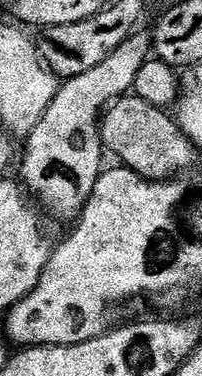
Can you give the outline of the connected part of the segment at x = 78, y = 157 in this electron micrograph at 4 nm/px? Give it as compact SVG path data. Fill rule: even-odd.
M135 32L128 40L124 40L124 44L120 44L120 48L116 48L116 52L108 56L108 60L100 60L96 68L88 72L80 72L80 76L75 78L65 79L59 85L52 104L48 104L44 116L40 116L40 124L36 124L36 128L32 128L32 132L24 140L26 151L22 154L23 179L21 178L21 181L32 195L33 201L45 213L47 210L58 222L70 224L81 218L82 210L92 196L92 188L96 188L96 180L104 169L104 163L102 163L104 147L98 131L100 119L106 107L114 99L129 95L135 89L140 68L152 58L151 35L142 33Z

